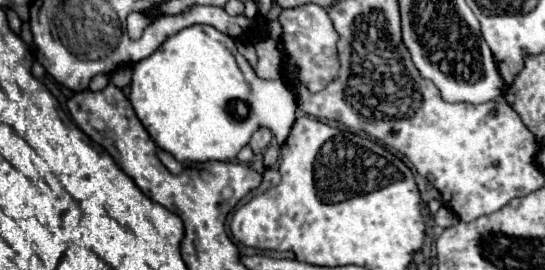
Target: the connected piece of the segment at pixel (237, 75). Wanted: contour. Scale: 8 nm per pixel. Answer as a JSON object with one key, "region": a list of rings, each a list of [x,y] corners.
{"region":[[[188,26],[132,68],[130,102],[152,140],[178,162],[206,162],[206,160],[236,160],[242,146],[248,144],[250,136],[260,128],[268,126],[276,136],[278,144],[284,144],[290,128],[296,120],[296,98],[290,86],[279,80],[262,80],[254,74],[248,60],[236,50],[234,40],[212,28],[212,26]]]}

